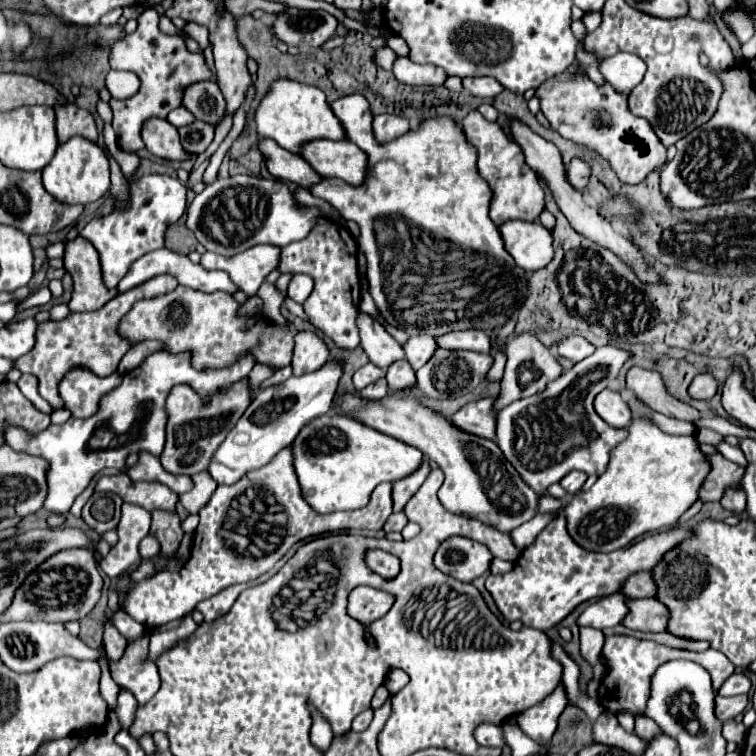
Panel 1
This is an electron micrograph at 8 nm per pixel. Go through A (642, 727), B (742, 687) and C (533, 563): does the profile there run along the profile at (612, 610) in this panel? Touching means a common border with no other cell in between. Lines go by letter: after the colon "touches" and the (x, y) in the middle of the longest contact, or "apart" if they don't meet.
A: apart
B: apart
C: touches (609, 595)

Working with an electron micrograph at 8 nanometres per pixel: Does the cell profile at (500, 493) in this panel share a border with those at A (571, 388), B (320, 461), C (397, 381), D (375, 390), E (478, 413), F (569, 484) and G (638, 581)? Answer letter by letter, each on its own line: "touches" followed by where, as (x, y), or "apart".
A: touches (514, 468)
B: touches (384, 433)
C: touches (403, 390)
D: touches (372, 400)
E: touches (468, 432)
F: apart
G: apart

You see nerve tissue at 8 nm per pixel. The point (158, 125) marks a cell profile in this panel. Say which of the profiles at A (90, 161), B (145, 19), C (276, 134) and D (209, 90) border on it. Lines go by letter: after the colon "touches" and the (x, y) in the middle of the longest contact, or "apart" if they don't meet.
A: apart
B: touches (143, 124)
C: apart
D: apart

